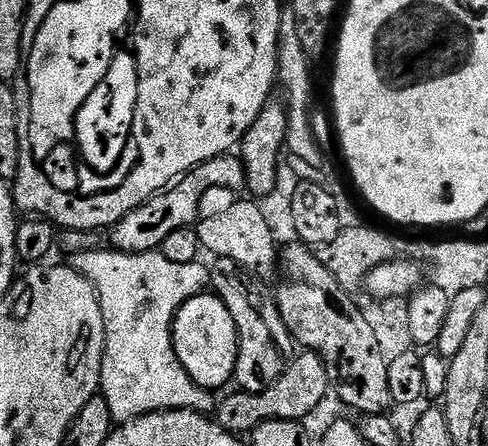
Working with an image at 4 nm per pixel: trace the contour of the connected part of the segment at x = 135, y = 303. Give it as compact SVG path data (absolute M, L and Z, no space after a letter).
M115 249L104 250L77 251L71 256L70 265L79 275L84 275L90 280L102 309L104 356L99 394L109 406L113 420L118 423L128 422L155 411L211 412L214 407L213 392L193 381L190 373L182 369L176 351L172 348L172 321L176 317L176 310L209 286L209 268L203 267L200 261L190 264L168 261L156 251L131 255Z

